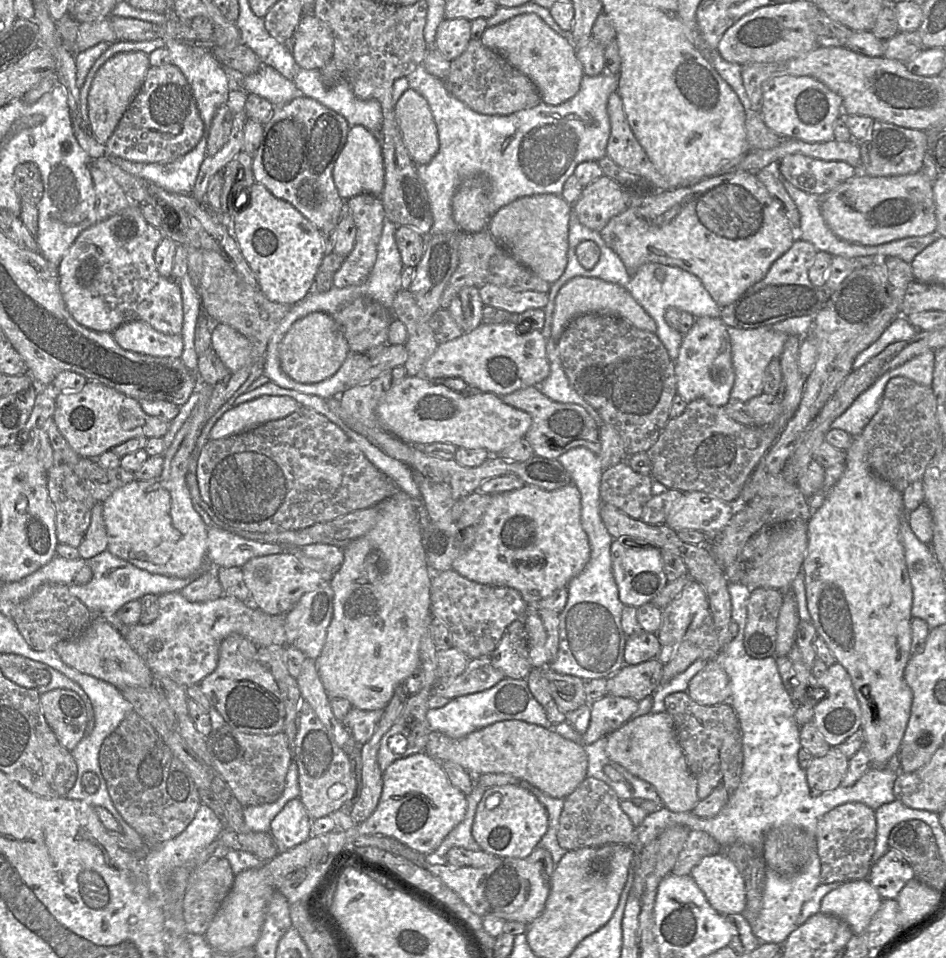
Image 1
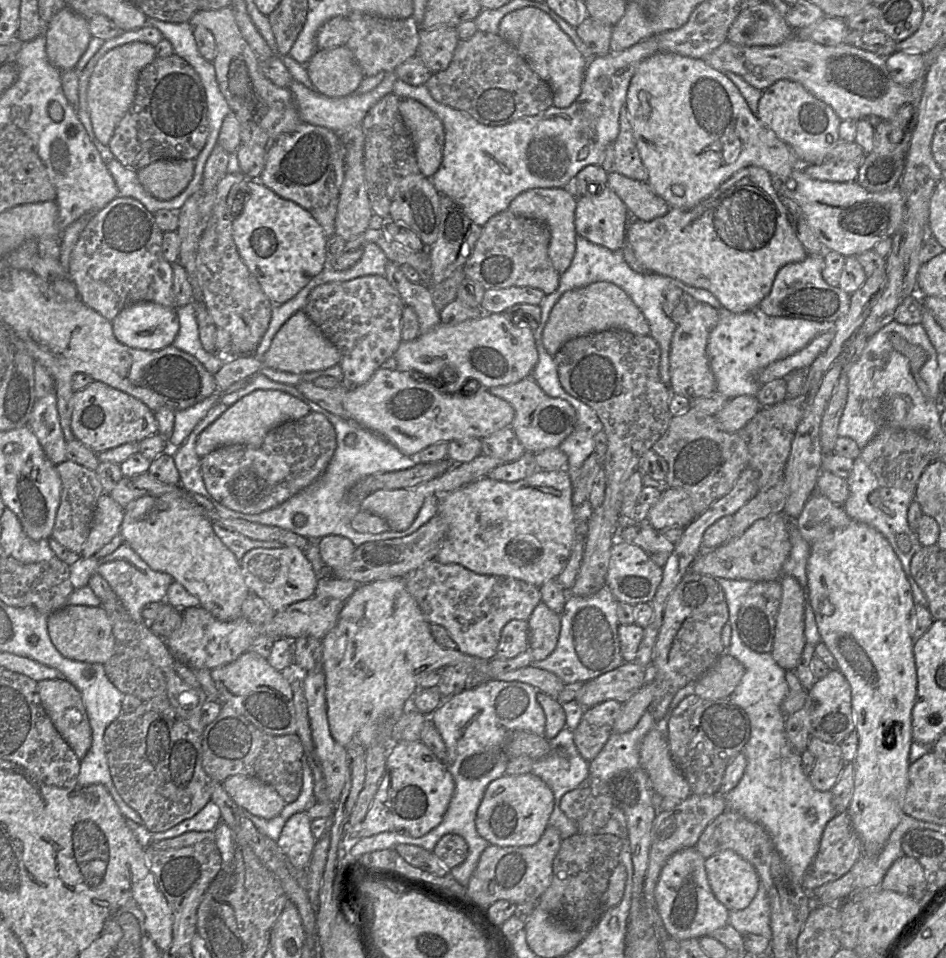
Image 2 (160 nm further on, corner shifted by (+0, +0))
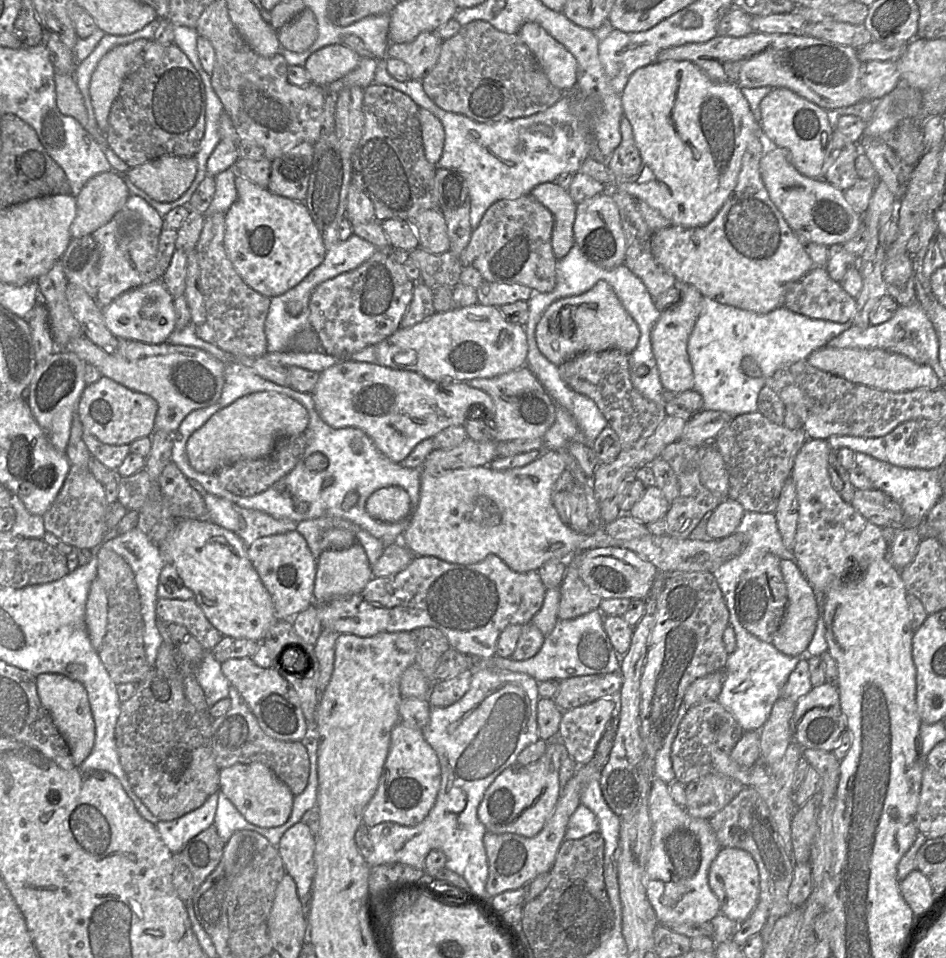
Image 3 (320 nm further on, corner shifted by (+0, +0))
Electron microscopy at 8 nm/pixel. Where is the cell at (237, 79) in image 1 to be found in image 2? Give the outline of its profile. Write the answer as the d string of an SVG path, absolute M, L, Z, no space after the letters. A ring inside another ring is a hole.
M386 72L383 80L373 90L363 94L352 93L344 97L325 96L297 81L292 81L288 88L294 96L299 116L303 122L323 126L337 133L343 133L347 129L362 124L370 109L385 95L393 93L394 83L397 79L394 72Z

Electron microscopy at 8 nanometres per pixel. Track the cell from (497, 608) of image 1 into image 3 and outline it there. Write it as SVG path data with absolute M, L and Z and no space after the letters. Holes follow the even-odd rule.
M489 554L484 560L475 564L453 564L433 556L415 555L411 563L403 570L387 577L373 577L364 589L348 597L334 598L323 604L317 605L317 614L322 628L329 629L337 634L353 634L361 637L374 636L382 632L411 632L422 627L434 627L440 630L447 638L451 647L473 658L490 658L496 655L496 645L501 632L511 624L524 625L531 622L532 618L541 609L546 588L536 570L519 573L511 570L497 555Z

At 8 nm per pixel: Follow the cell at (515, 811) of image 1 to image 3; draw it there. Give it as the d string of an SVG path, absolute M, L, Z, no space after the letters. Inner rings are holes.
M559 738L555 741L548 741L546 751L537 761L529 764L516 762L502 771L486 789L478 808L479 820L486 830L495 834L514 833L528 838L536 836L544 827L561 796L559 769L561 761L567 756L567 748Z

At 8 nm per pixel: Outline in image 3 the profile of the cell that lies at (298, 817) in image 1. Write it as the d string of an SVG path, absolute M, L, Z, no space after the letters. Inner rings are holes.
M299 821L282 835L277 848L286 873L294 879L304 908L310 898L315 874L315 836L307 824Z

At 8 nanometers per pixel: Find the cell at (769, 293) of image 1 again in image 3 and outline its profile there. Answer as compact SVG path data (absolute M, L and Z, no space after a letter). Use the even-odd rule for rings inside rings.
M814 266L800 280L788 285L783 306L809 318L843 324L852 321L856 311L856 299L829 276L825 267Z

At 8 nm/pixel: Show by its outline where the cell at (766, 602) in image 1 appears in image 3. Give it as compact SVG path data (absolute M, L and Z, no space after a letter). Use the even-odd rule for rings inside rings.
M767 553L757 562L755 568L748 569L743 574L743 578L736 589L736 612L742 626L752 635L767 643L772 643L783 620L788 603L787 586L781 572L780 562L781 559L778 556Z

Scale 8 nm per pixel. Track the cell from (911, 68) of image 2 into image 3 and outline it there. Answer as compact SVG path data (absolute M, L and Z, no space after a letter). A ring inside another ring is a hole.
M895 60L864 62L863 100L877 101L894 90L901 81Z

